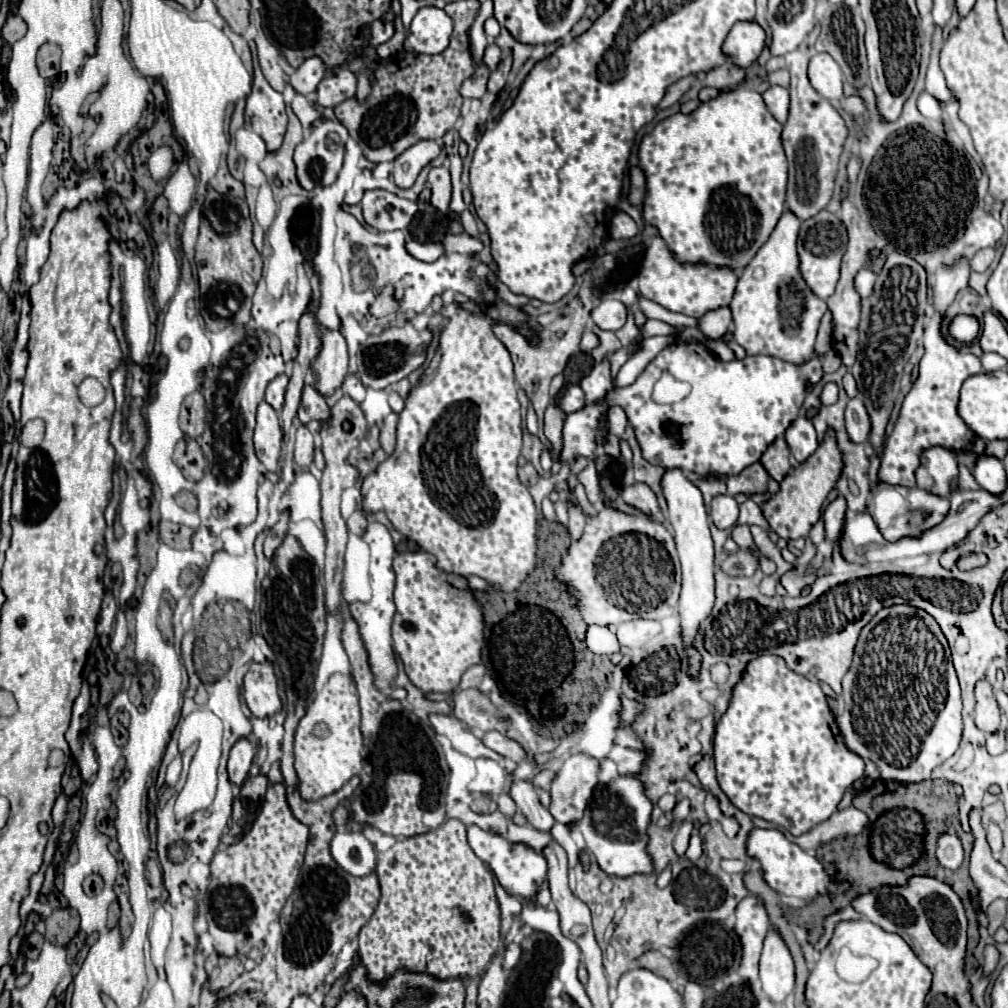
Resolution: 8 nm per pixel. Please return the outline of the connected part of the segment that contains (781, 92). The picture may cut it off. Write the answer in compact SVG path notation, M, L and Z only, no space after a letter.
M770 86L762 96L764 96L764 102L766 102L770 114L780 124L784 124L786 116L788 116L788 90L782 86Z

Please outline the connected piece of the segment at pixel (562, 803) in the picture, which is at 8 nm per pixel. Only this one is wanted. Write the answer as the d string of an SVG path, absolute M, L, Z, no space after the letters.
M572 754L566 758L550 786L550 814L556 822L568 824L582 818L582 810L598 784L600 766L602 762L590 754Z

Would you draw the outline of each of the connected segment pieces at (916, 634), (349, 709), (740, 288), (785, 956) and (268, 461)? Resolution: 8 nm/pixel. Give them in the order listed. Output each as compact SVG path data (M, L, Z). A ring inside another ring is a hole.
M892 606L880 610L868 622L858 638L852 666L842 680L846 712L836 718L844 744L862 758L870 758L884 780L922 782L932 776L932 770L946 762L962 740L962 700L960 686L952 666L948 642L940 626L924 610L912 606Z
M334 674L318 696L308 704L304 718L294 734L294 768L298 774L298 790L302 800L320 800L340 790L352 776L362 770L362 734L360 734L360 704L352 690L352 680L346 674ZM316 722L324 722L330 728L330 736L314 738L310 728Z
M786 210L766 244L756 252L738 278L730 310L734 320L734 340L748 356L766 354L792 364L802 364L814 354L814 338L820 318L826 312L826 302L808 288L800 274L800 258L796 252L798 230L798 218Z
M770 928L764 938L760 980L764 992L774 1002L784 1002L784 998L794 990L794 960L776 928Z
M262 402L258 406L256 416L256 430L254 430L254 448L258 460L264 464L268 472L278 472L278 458L282 448L282 428L278 414L268 402Z

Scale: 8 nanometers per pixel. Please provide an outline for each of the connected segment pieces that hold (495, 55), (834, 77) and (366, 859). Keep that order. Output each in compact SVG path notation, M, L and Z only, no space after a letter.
M490 44L486 46L486 54L484 54L484 64L490 68L490 70L496 70L498 64L502 62L502 52L496 44Z
M816 54L810 58L808 78L814 90L830 102L842 98L842 70L830 54Z
M338 830L330 842L332 858L352 876L368 876L376 868L376 852L362 830Z

